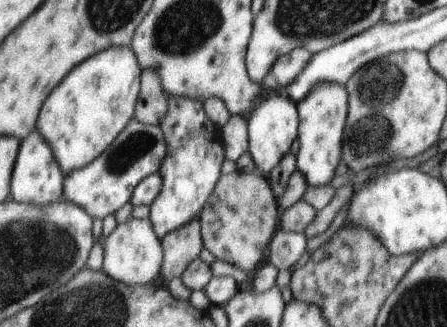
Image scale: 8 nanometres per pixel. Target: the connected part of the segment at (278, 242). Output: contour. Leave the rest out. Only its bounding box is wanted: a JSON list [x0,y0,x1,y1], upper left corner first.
[269,227,307,270]

